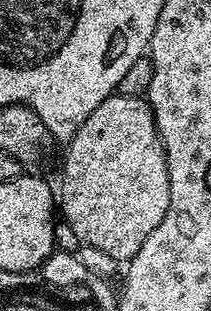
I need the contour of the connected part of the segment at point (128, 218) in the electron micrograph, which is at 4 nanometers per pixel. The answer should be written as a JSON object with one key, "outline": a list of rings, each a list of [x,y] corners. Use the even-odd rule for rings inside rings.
{"outline":[[[108,96],[79,126],[79,130],[67,141],[65,165],[61,168],[61,192],[59,188],[59,212],[63,222],[75,230],[75,238],[82,244],[90,244],[97,252],[113,260],[128,262],[151,238],[151,230],[163,222],[171,202],[171,182],[167,170],[165,147],[157,133],[153,112],[140,96]]]}

